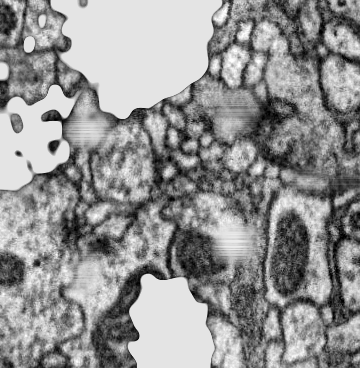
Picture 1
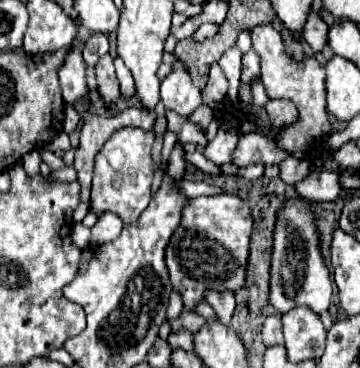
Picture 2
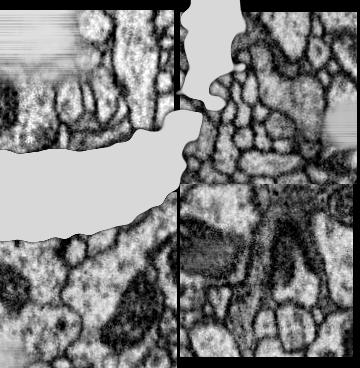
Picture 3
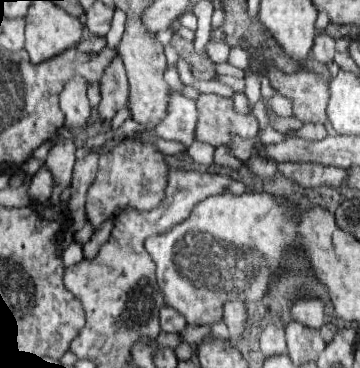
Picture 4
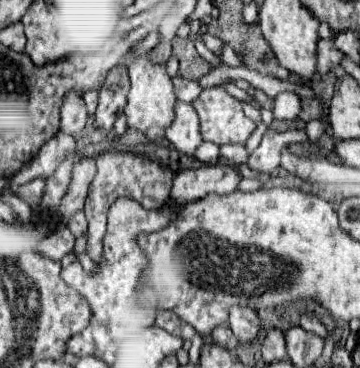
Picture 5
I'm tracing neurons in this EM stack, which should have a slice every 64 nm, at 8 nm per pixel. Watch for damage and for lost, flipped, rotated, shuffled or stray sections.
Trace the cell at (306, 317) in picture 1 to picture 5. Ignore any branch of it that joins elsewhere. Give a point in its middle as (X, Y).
(304, 348)

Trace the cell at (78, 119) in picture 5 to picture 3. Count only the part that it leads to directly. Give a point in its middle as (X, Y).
(70, 108)

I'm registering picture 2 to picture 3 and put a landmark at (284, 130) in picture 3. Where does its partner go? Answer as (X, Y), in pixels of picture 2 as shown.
(287, 118)

